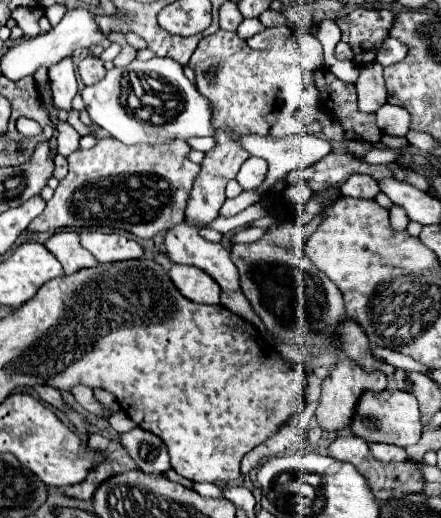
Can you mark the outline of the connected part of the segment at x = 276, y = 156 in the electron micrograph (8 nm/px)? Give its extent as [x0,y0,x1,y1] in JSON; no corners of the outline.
[225,128,331,196]

